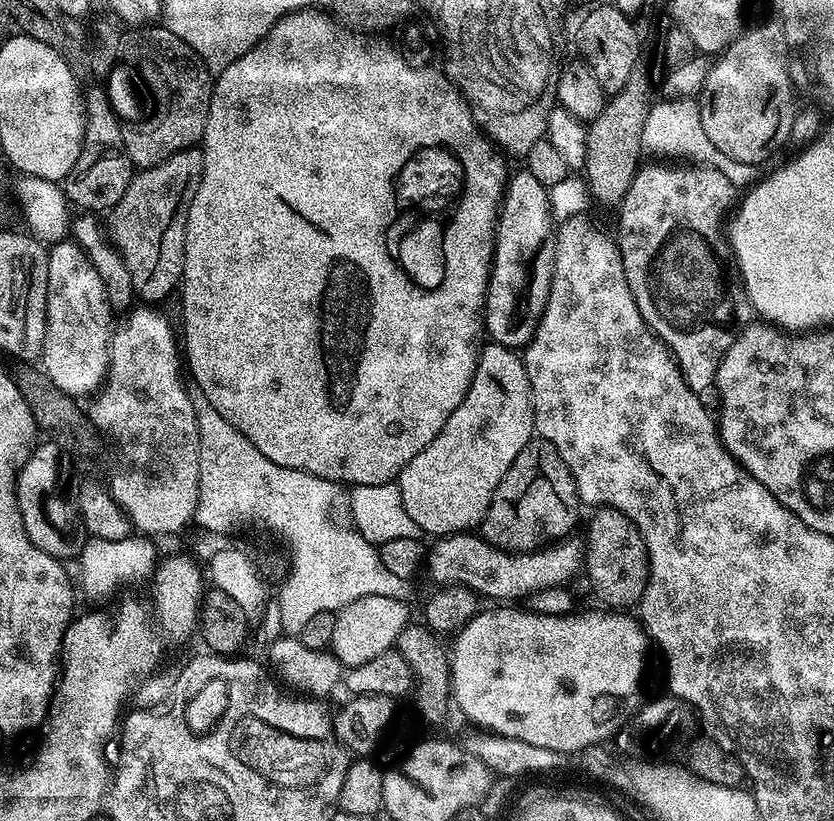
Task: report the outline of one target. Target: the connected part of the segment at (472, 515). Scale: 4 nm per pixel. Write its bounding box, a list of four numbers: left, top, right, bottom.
[398,342,534,538]

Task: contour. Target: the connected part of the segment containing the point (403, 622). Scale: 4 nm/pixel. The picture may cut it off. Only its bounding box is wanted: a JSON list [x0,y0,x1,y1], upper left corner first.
[330,598,410,669]

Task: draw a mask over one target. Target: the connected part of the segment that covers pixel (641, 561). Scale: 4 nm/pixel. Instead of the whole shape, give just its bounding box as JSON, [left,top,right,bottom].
[582,507,648,610]

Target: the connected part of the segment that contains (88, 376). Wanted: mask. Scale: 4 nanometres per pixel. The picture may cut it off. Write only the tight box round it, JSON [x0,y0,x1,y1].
[42,238,114,397]

